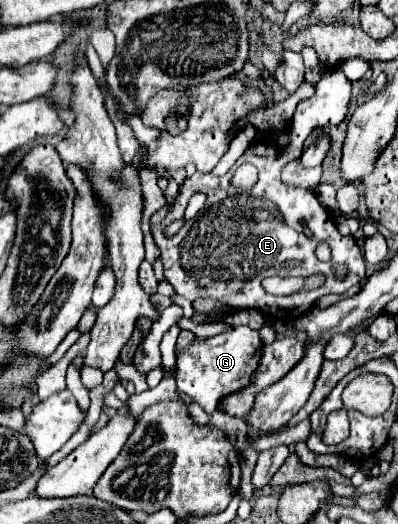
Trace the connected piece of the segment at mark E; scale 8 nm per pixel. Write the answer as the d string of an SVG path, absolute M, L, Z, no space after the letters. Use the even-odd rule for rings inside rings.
M330 70L324 72L320 82L316 84L316 96L304 100L298 104L286 134L288 134L288 146L278 148L266 134L258 146L252 146L244 152L244 156L236 162L236 168L244 162L250 162L258 168L258 182L244 190L232 186L232 176L236 170L230 170L224 176L214 174L202 174L196 172L192 176L186 176L184 184L178 190L178 196L174 204L168 208L168 214L162 224L152 226L154 242L162 250L164 260L164 280L172 284L176 294L196 300L196 298L216 298L236 308L258 308L266 312L270 318L284 318L284 320L296 320L304 312L308 312L320 296L324 294L346 294L348 288L364 280L364 256L360 254L360 248L354 244L354 236L342 236L336 228L336 220L330 212L326 212L314 190L304 188L290 188L282 182L280 170L290 160L296 160L304 148L304 140L310 136L310 132L318 126L336 126L340 124L348 114L348 102L350 102L350 90L352 82L344 76L344 72ZM194 194L206 194L206 204L202 210L188 220L180 232L172 238L162 236L162 228L172 224L174 220L180 220L184 216L186 204ZM296 204L296 206L292 206ZM304 226L310 228L312 236L308 238L304 234ZM318 240L326 240L332 250L330 262L320 262L314 254L314 248ZM238 256L238 258L228 258ZM300 260L296 268L288 268L286 262ZM334 264L348 264L350 272L344 280L336 280L332 266ZM210 270L222 270L228 272L224 280L212 278ZM312 274L324 274L324 286L314 290L302 290L292 296L272 296L266 294L262 288L262 278L268 276L312 276Z

